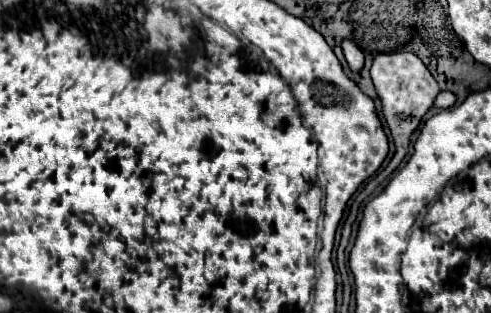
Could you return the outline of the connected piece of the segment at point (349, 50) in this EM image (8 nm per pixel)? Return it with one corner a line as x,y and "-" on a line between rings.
345,38
345,40
341,42
341,48
343,48
343,54
345,54
345,60
347,60
349,68
355,70
355,72
361,70
361,68
363,68
363,62
365,62
363,50
361,50
353,40
349,40
349,38

